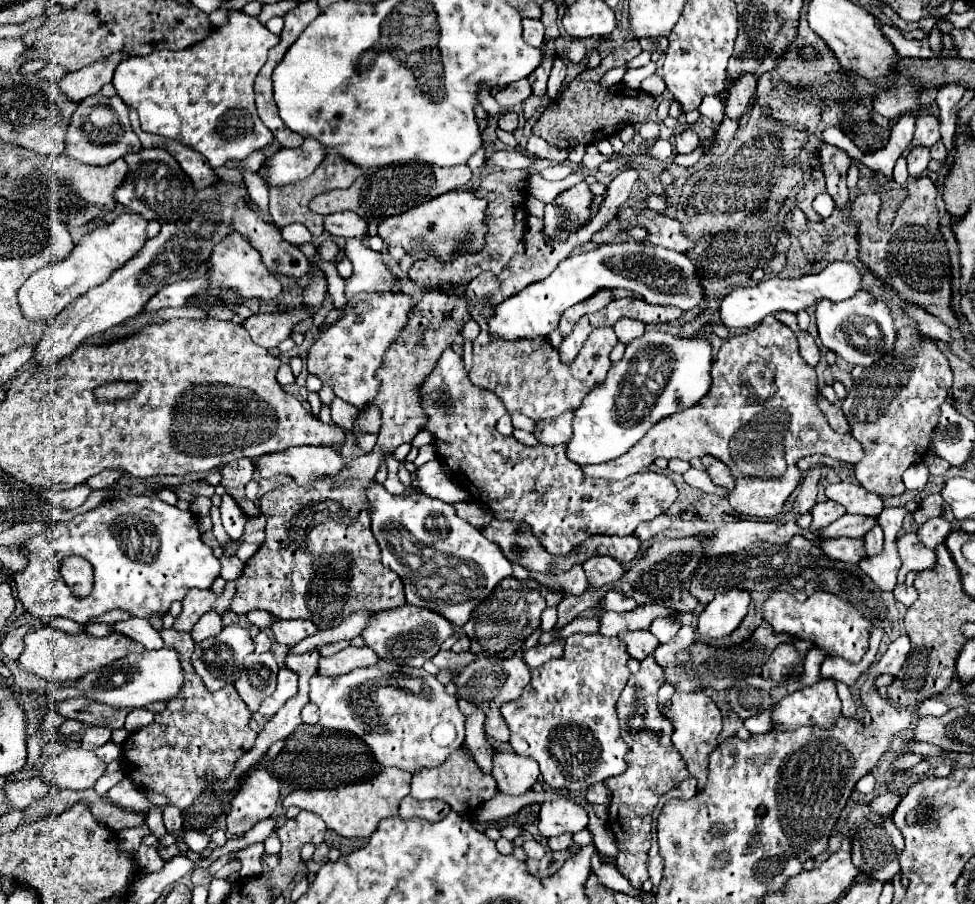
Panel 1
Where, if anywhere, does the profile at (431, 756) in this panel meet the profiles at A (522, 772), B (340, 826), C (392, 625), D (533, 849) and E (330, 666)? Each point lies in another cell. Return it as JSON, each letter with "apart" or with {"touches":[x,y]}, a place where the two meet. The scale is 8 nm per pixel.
{"A":"apart","B":{"touches":[397,767]},"C":{"touches":[400,665]},"D":"apart","E":{"touches":[348,671]}}

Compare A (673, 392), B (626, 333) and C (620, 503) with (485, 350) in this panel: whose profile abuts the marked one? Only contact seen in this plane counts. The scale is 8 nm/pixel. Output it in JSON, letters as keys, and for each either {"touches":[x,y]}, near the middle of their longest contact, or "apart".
{"A":{"touches":[593,387]},"B":{"touches":[615,333]},"C":{"touches":[488,389]}}

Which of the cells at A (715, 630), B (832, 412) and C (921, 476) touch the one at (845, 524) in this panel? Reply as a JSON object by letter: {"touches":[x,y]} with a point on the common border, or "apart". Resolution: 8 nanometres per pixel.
{"A":"apart","B":"apart","C":"apart"}

